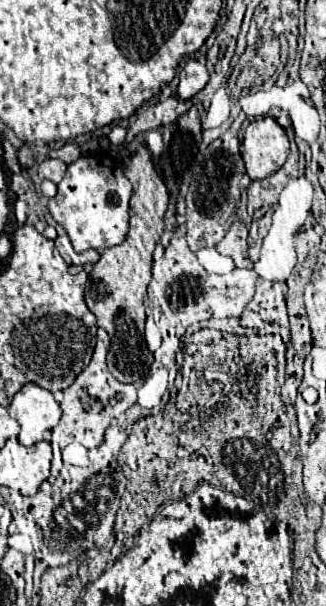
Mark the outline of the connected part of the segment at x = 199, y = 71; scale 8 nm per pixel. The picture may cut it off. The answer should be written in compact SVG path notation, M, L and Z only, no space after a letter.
M191 58L183 66L183 70L179 72L179 92L177 92L177 96L181 100L193 98L199 90L205 88L207 82L209 82L209 72L207 72L205 64L201 64L197 58Z

